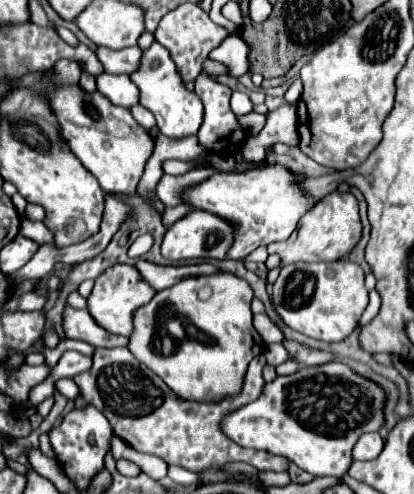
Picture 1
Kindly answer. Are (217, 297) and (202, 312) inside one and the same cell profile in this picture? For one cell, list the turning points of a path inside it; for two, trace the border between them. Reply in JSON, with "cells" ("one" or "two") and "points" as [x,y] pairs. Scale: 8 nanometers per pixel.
{"cells":"one","points":[[209,305]]}

